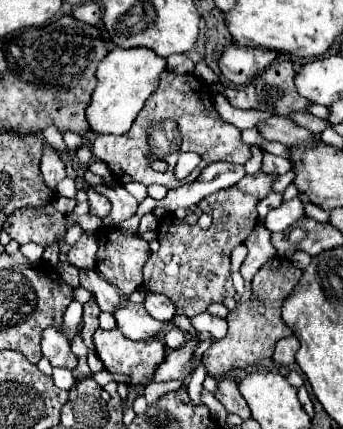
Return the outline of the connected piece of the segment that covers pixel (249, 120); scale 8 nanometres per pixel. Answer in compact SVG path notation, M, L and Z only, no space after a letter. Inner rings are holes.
M215 94L213 96L213 106L215 106L215 110L219 112L219 116L223 120L227 120L233 126L237 126L239 130L255 128L257 122L263 122L263 118L271 116L271 112L261 112L261 110L239 110L239 108L231 106L229 100L223 94Z

